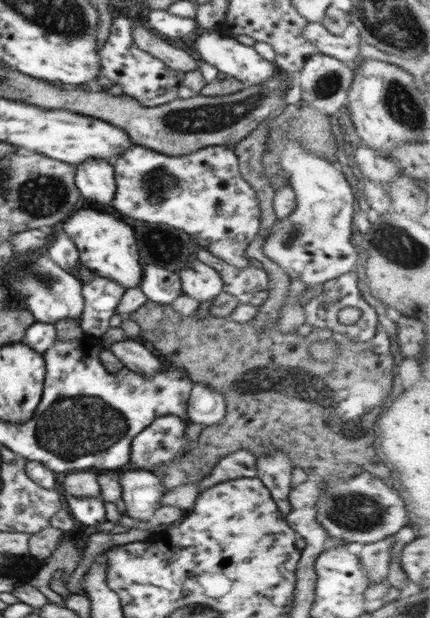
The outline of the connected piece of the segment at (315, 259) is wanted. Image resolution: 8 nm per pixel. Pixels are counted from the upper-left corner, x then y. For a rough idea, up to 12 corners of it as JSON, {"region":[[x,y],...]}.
{"region":[[286,135],[298,201],[263,252],[306,287],[353,270],[357,197]]}

